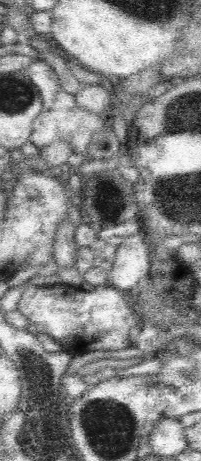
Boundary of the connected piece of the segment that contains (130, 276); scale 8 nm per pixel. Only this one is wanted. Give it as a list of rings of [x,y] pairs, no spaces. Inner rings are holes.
[[[141,231],[122,238],[117,243],[117,251],[107,273],[107,283],[125,294],[137,290],[138,281],[148,273],[150,265],[148,246]]]

